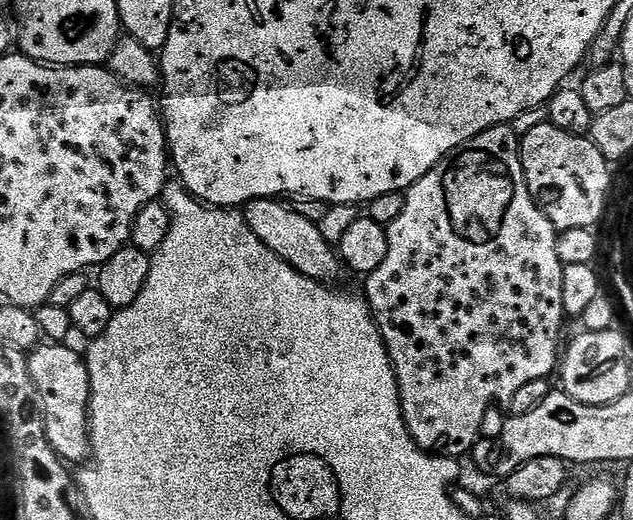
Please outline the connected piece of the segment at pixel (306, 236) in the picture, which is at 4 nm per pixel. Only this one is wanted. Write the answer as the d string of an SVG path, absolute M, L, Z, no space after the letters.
M254 198L242 211L242 216L249 224L253 236L269 248L285 264L289 264L301 276L312 278L315 282L334 283L334 278L341 271L341 263L336 247L325 240L316 223L305 220L290 205L282 206L282 201L273 198Z

